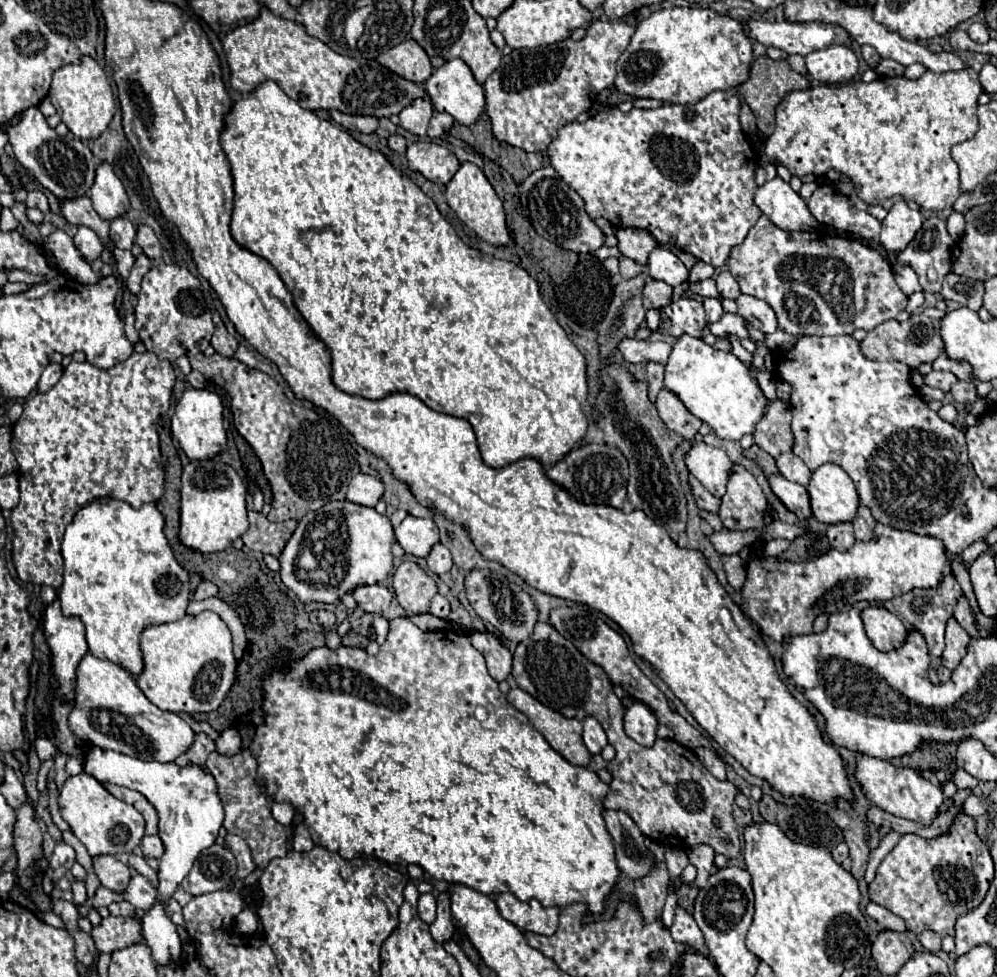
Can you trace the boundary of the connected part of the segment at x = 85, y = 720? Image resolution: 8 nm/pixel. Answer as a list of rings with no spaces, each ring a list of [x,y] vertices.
[[[91,654],[83,658],[77,670],[75,708],[69,714],[69,728],[85,744],[115,750],[143,762],[175,762],[195,742],[193,728],[177,714],[153,706],[125,668]]]

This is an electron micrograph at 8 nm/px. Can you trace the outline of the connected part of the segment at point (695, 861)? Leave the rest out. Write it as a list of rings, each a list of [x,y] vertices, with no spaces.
[[[695,846],[689,850],[689,860],[697,868],[697,878],[691,884],[693,888],[701,890],[707,884],[709,870],[713,868],[713,856],[715,856],[715,852],[709,846]]]

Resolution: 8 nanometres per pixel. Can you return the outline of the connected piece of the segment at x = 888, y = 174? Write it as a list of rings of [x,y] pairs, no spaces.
[[[973,68],[941,74],[927,70],[917,80],[905,76],[879,76],[869,84],[851,80],[847,84],[821,84],[809,90],[791,92],[777,106],[775,130],[765,140],[765,160],[781,162],[793,176],[821,176],[829,170],[847,174],[859,198],[867,204],[881,204],[899,194],[925,210],[939,212],[951,208],[961,194],[959,168],[951,158],[951,146],[975,136],[979,128],[975,110],[981,92],[979,74]]]

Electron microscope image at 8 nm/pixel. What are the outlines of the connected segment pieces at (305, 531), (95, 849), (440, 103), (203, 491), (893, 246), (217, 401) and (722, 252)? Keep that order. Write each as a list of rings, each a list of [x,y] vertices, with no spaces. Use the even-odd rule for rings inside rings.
[[[329,502],[317,512],[305,514],[289,542],[285,544],[279,564],[281,564],[281,580],[291,590],[299,602],[309,604],[309,602],[323,602],[323,604],[335,604],[339,602],[341,596],[353,592],[359,586],[371,586],[371,584],[381,584],[387,580],[387,576],[393,570],[393,554],[391,554],[391,544],[393,544],[393,528],[387,516],[377,514],[375,508],[359,506],[353,502]]]
[[[85,772],[67,778],[59,794],[59,808],[63,820],[71,826],[71,832],[85,844],[91,856],[99,854],[115,856],[119,852],[131,854],[145,834],[143,816],[131,804],[125,804],[115,796],[111,796],[101,782],[97,782]]]
[[[449,60],[445,62],[441,68],[437,68],[431,78],[423,84],[425,92],[429,94],[435,110],[439,112],[447,112],[455,118],[455,122],[459,124],[473,124],[479,114],[483,112],[485,106],[485,94],[483,94],[483,86],[477,84],[477,80],[473,78],[469,66],[463,60]]]
[[[219,458],[211,462],[189,462],[183,468],[181,482],[183,486],[179,540],[183,546],[197,550],[201,554],[219,552],[229,548],[237,538],[241,538],[247,532],[247,488],[243,486],[239,474],[231,466],[223,464]]]
[[[895,202],[883,220],[879,242],[885,250],[901,252],[915,238],[917,230],[923,224],[923,214],[915,208],[909,208],[905,202]]]
[[[187,390],[175,406],[171,418],[173,438],[179,442],[181,450],[189,460],[211,460],[227,452],[227,434],[223,428],[223,402],[215,392],[209,390]]]
[[[731,90],[711,92],[707,98],[699,100],[697,104],[687,104],[687,106],[667,104],[667,106],[661,106],[661,108],[655,108],[655,110],[633,108],[631,112],[621,112],[619,108],[609,108],[609,110],[603,110],[603,112],[591,116],[583,124],[581,122],[569,122],[567,126],[563,126],[557,132],[557,136],[549,144],[549,160],[551,160],[551,166],[555,168],[555,172],[583,198],[585,212],[591,220],[605,218],[615,228],[641,228],[641,230],[647,230],[657,240],[659,246],[677,246],[679,250],[685,250],[687,254],[693,254],[697,260],[703,260],[705,264],[711,264],[715,268],[721,268],[725,264],[725,260],[729,258],[729,252],[745,240],[745,236],[749,234],[749,230],[753,228],[753,224],[761,216],[761,210],[753,202],[753,194],[757,190],[757,184],[755,184],[757,158],[755,158],[749,142],[745,140],[743,132],[741,132],[741,126],[739,126],[739,100],[737,100],[737,94],[731,92]]]

